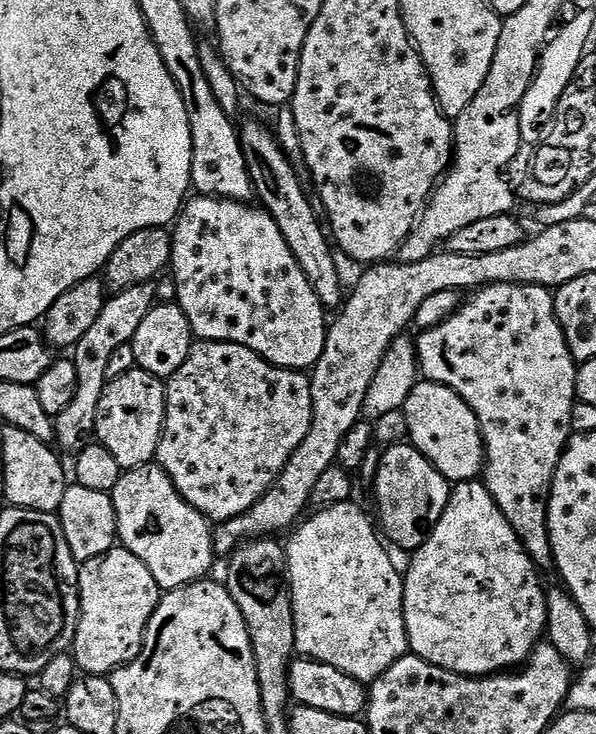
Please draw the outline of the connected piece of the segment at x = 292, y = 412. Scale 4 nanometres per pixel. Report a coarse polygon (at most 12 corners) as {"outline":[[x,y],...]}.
{"outline":[[197,339],[155,463],[240,516],[312,425],[311,379]]}

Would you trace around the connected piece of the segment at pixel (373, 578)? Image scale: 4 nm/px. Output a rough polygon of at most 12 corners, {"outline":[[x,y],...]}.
{"outline":[[353,502],[286,541],[295,651],[361,682],[409,655],[404,578]]}

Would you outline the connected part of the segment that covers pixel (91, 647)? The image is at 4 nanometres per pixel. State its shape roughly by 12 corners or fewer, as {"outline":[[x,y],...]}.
{"outline":[[123,546],[83,561],[70,652],[104,678],[138,658],[162,589]]}

